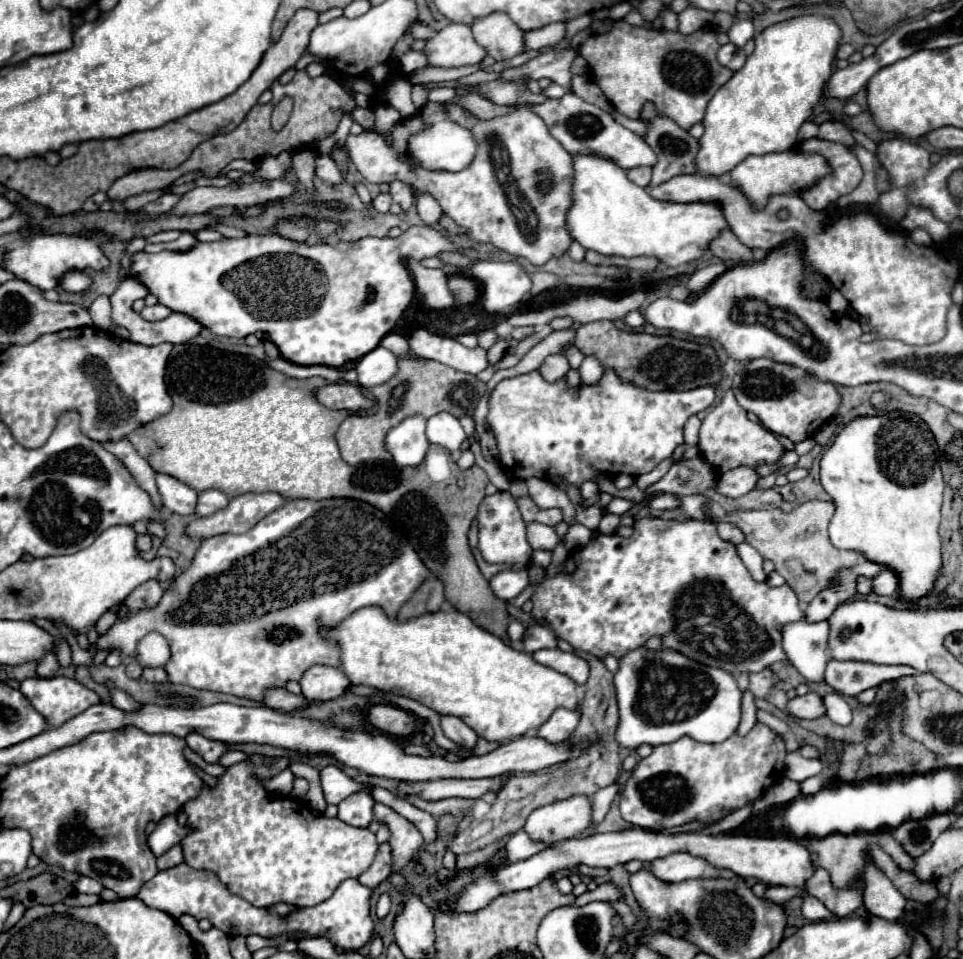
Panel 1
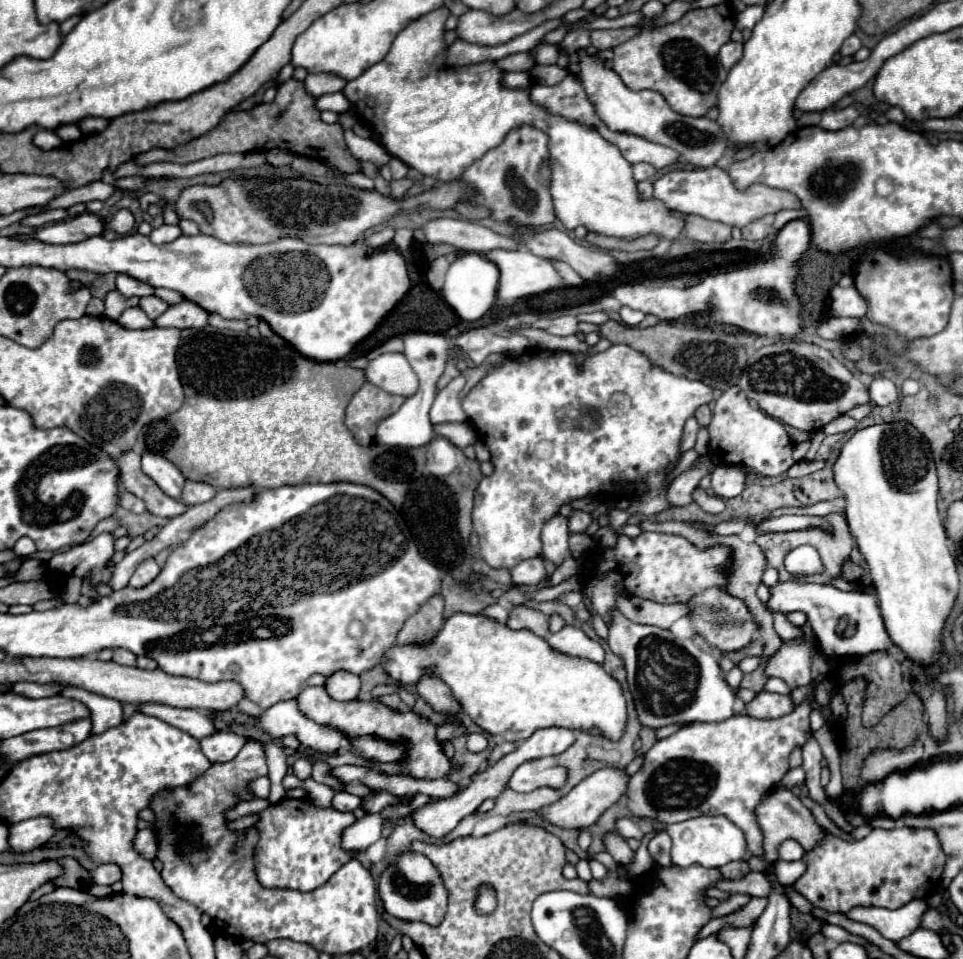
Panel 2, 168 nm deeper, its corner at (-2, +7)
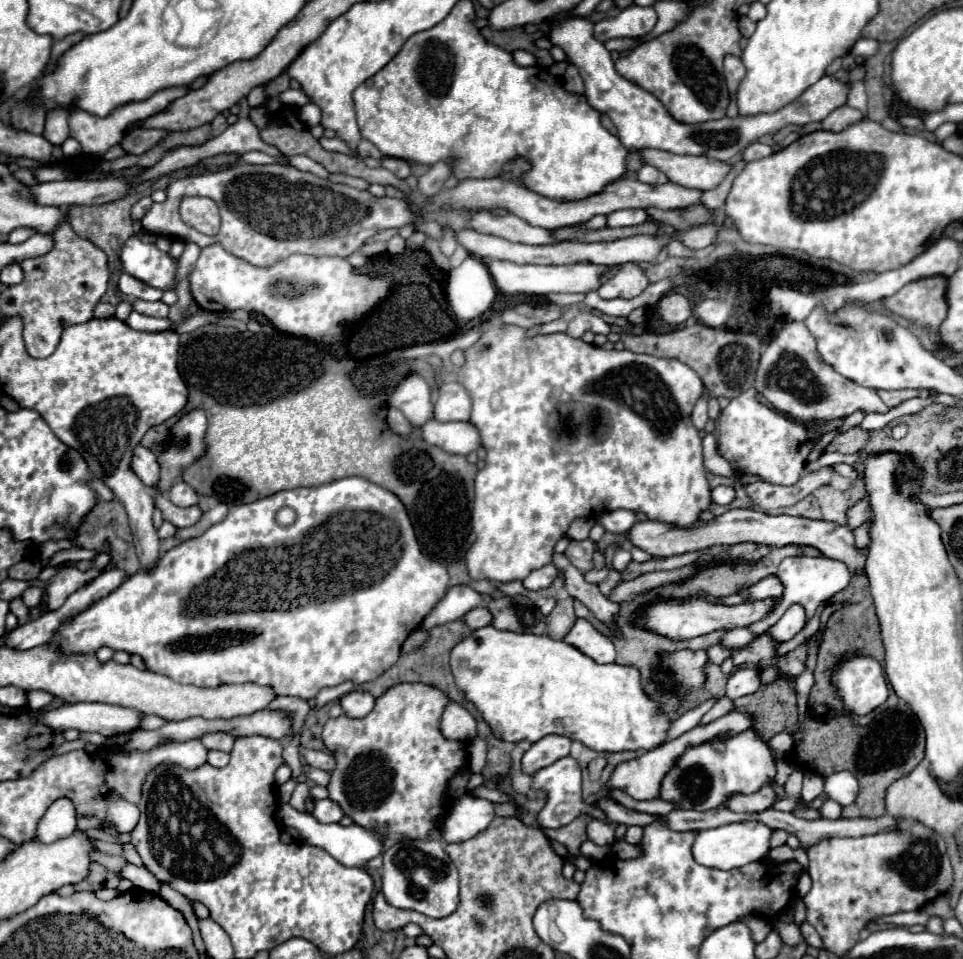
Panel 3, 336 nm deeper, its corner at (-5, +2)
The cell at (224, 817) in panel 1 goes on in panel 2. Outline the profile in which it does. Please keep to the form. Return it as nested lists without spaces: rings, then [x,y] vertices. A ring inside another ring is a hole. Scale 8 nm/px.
[[[283,798],[279,804],[259,812],[253,828],[259,832],[259,840],[253,850],[255,874],[265,888],[289,888],[299,892],[313,892],[321,888],[341,866],[349,860],[359,860],[365,868],[371,866],[367,850],[345,850],[341,846],[343,830],[353,826],[357,818],[353,814],[337,812],[335,808],[319,808],[309,798]]]

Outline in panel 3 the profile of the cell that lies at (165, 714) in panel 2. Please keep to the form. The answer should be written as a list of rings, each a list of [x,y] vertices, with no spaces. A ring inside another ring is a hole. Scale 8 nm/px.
[[[208,733],[200,739],[206,749],[218,749],[230,753],[234,747],[234,737],[228,737],[228,733]]]

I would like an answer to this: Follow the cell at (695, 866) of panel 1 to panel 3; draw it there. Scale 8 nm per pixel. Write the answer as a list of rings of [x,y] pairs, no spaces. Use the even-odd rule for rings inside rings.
[[[752,821],[730,823],[730,825],[724,825],[724,827],[700,831],[696,841],[694,841],[692,853],[694,853],[694,859],[700,865],[714,867],[714,869],[736,869],[736,867],[742,867],[746,863],[766,859],[768,851],[770,851],[772,833],[774,831],[770,827],[766,827],[764,823],[752,823]]]

